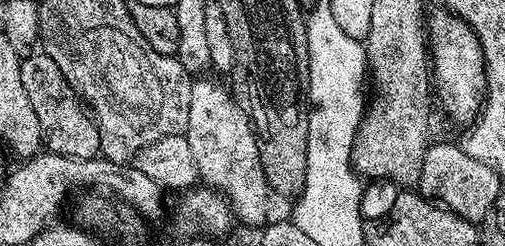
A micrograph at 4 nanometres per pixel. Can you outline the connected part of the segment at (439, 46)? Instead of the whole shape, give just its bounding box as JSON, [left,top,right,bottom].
[429,16,487,121]

